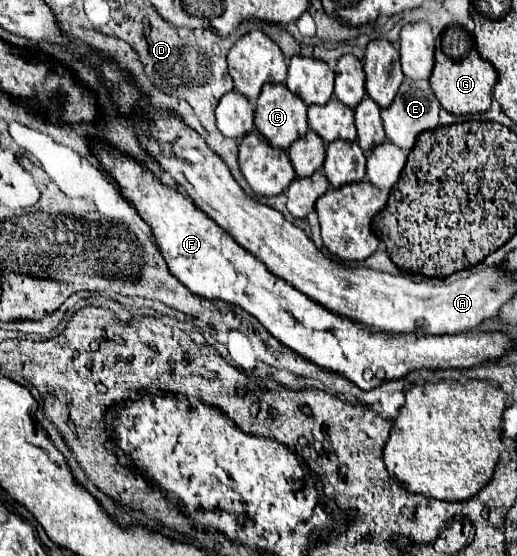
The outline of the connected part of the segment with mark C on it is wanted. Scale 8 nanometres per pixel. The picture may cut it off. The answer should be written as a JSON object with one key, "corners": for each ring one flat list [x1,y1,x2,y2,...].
{"corners":[[284,83,264,85,256,103,256,129,272,147,288,149,308,131,306,105]]}

